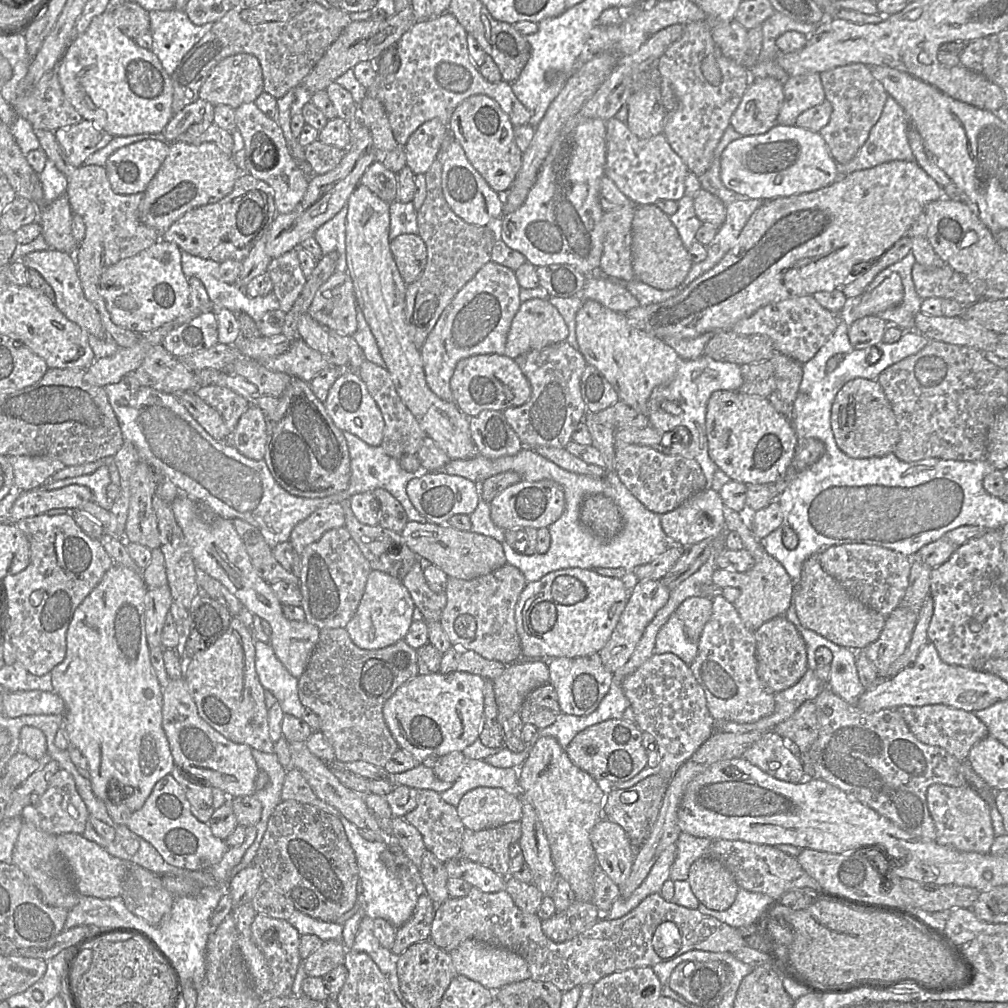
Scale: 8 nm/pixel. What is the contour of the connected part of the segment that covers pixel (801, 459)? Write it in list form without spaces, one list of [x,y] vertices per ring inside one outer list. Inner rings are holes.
[[[816,438],[798,440],[794,458],[786,475],[775,482],[778,496],[797,474],[817,462],[825,451],[824,443]]]

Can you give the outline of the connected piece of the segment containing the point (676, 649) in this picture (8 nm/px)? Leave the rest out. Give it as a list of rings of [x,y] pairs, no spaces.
[[[673,613],[657,632],[654,654],[673,653],[690,665],[697,651],[697,643],[686,637],[683,622]]]

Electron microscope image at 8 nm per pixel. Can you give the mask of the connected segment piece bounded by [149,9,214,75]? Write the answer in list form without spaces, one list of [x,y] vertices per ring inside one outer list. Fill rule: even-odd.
[[[183,10],[149,11],[150,33],[152,35],[151,51],[159,58],[165,71],[171,75],[183,57],[193,46],[211,30],[214,23],[193,24]]]

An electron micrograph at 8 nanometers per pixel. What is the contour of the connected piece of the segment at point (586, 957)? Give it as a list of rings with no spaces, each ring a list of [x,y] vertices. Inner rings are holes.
[[[472,887],[468,895],[449,898],[439,905],[432,923],[430,941],[446,952],[454,950],[468,939],[505,948],[525,960],[531,979],[550,982],[562,992],[571,990],[575,986],[594,985],[603,977],[616,972],[638,967],[653,967],[692,950],[733,953],[738,949],[750,947],[746,941],[746,932],[743,930],[702,914],[697,909],[689,909],[672,901],[668,902],[659,893],[647,896],[622,918],[599,920],[584,932],[565,942],[557,943],[549,939],[543,933],[541,921],[536,914],[529,914],[518,908],[512,897],[504,890],[485,893]]]

